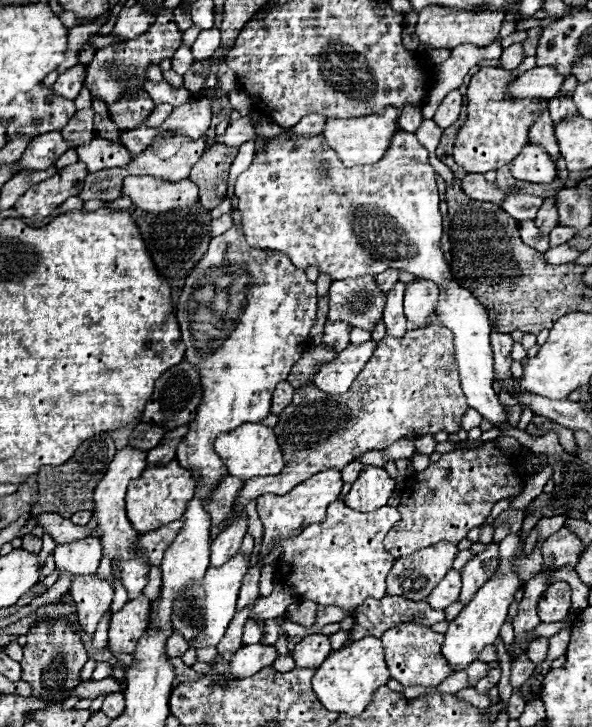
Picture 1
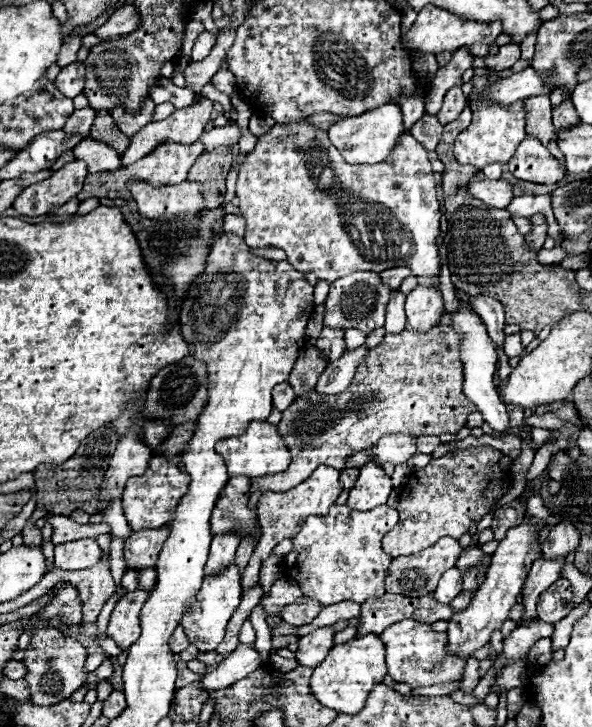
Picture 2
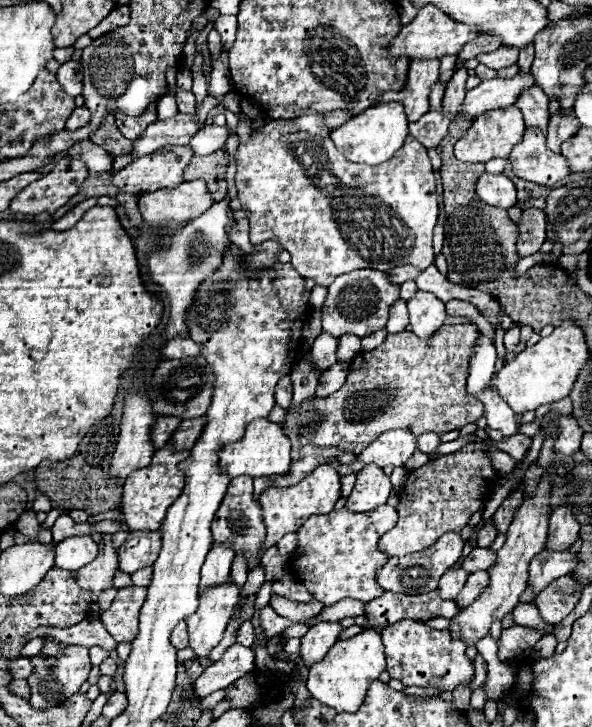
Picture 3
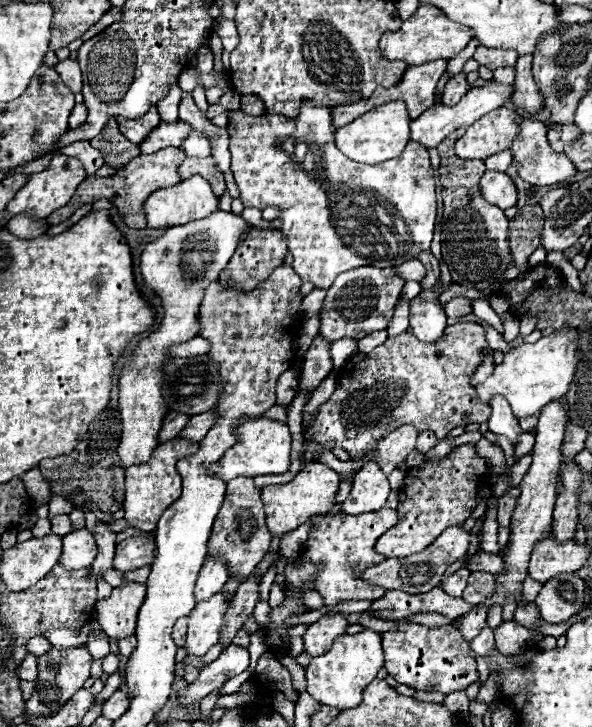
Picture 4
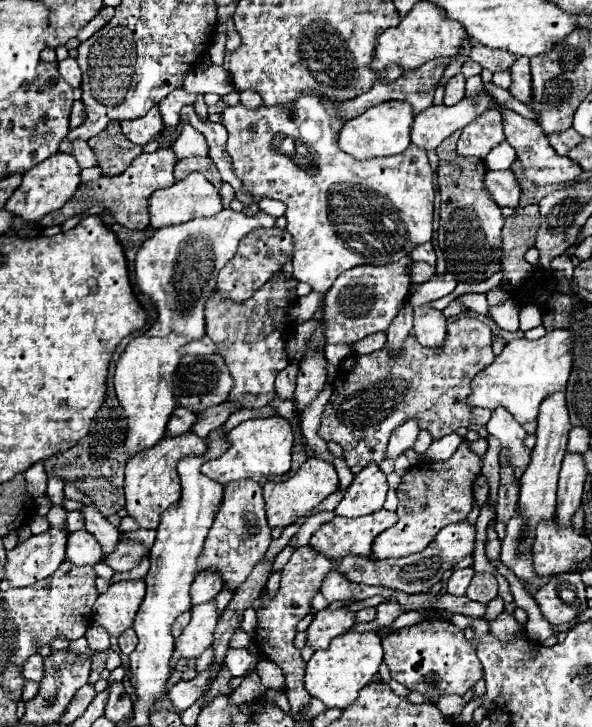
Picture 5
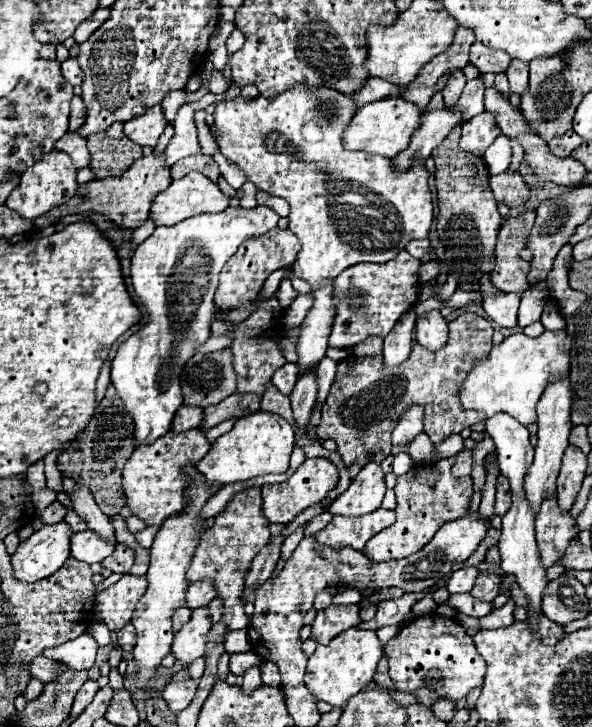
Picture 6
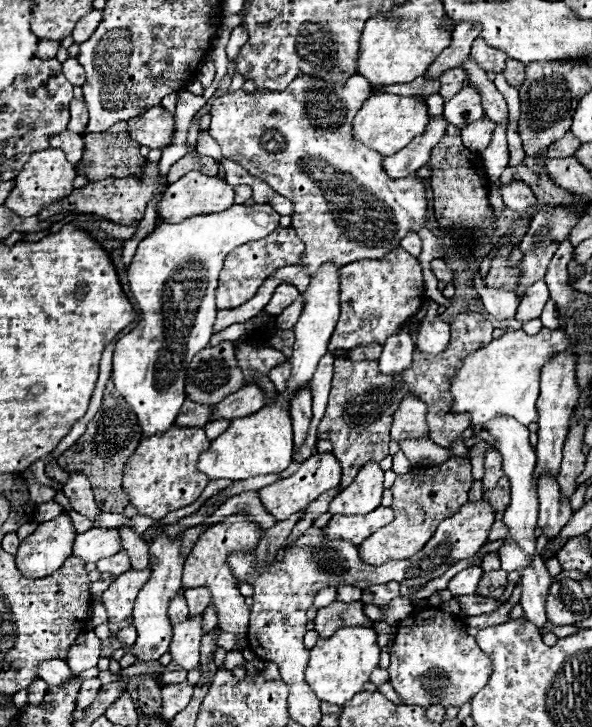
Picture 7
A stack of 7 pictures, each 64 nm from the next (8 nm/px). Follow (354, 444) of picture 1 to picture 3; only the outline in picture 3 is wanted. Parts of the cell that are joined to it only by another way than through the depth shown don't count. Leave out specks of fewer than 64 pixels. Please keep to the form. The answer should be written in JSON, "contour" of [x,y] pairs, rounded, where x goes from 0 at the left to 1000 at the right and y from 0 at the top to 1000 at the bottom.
{"contour":[[[770,446],[770,448],[747,448],[726,465],[706,465],[699,457],[679,459],[655,459],[652,470],[625,484],[611,484],[598,492],[588,525],[554,547],[520,547],[500,561],[483,567],[483,578],[476,589],[493,608],[493,641],[483,652],[456,655],[459,669],[486,671],[517,657],[534,641],[557,638],[571,633],[574,624],[595,622],[608,624],[632,602],[655,591],[693,591],[703,600],[720,594],[736,594],[740,600],[774,591],[787,583],[804,580],[818,572],[818,558],[787,542],[787,514],[791,514],[791,492],[797,487],[797,473],[807,465],[807,451],[801,446]]]}

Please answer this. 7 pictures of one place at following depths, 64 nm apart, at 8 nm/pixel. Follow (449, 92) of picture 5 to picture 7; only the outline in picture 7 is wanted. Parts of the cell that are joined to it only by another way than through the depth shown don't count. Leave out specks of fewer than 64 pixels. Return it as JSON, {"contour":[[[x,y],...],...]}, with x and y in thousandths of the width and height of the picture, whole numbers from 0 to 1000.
{"contour":[[[767,94],[767,96],[757,96],[753,102],[747,102],[740,110],[747,113],[743,129],[750,132],[750,138],[760,138],[764,132],[770,132],[780,124],[780,113],[787,110],[787,99],[780,99],[780,94]]]}

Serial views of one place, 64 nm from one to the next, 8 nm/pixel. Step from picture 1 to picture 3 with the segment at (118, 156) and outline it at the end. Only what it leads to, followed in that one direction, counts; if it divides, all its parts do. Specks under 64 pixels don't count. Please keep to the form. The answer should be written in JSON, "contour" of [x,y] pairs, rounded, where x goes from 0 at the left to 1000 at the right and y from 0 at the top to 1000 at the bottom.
{"contour":[[[152,193],[125,198],[115,206],[115,215],[145,223],[149,237],[179,237],[179,234],[189,234],[189,226],[193,226],[193,217],[172,201],[162,201]]]}

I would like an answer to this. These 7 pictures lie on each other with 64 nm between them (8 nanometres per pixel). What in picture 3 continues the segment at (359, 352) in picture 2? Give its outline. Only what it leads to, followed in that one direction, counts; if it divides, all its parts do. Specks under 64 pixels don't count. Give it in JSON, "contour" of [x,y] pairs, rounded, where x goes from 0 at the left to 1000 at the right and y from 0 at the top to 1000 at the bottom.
{"contour":[[[571,498],[571,501],[557,503],[537,523],[534,545],[537,547],[551,547],[551,545],[571,539],[584,528],[584,520],[588,520],[588,512],[591,512],[591,501],[595,498]]]}

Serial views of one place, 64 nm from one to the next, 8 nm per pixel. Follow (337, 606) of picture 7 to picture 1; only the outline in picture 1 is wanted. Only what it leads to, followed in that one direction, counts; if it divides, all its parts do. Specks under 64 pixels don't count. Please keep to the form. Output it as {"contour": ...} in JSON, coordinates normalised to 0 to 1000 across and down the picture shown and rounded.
{"contour":[[[524,872],[500,886],[500,891],[493,894],[493,905],[500,908],[503,919],[537,919],[557,897],[561,891],[554,875]]]}

